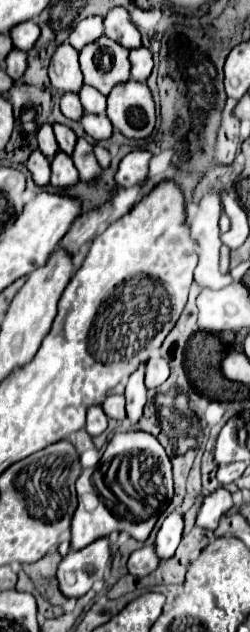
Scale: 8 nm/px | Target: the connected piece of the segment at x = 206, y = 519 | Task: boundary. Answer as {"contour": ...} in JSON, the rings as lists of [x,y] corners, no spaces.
{"contour":[[[224,487],[216,489],[214,493],[206,495],[204,497],[204,503],[198,511],[198,519],[196,519],[196,525],[204,527],[204,529],[216,529],[218,527],[218,519],[234,505],[234,499],[232,499],[232,493]]]}

